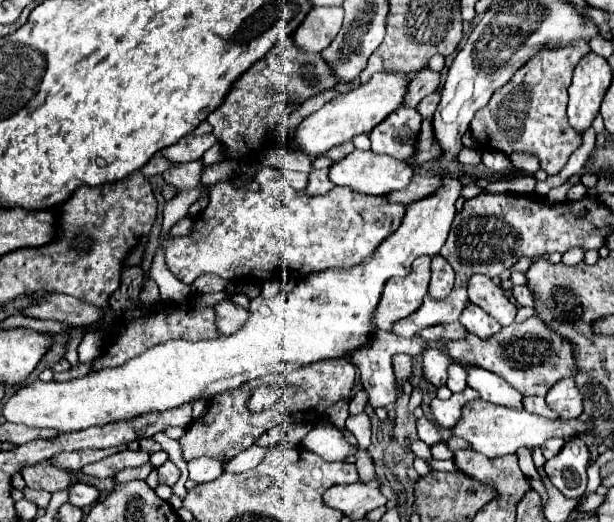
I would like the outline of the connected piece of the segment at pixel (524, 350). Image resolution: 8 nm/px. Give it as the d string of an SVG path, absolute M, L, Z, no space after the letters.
M536 314L522 324L510 324L496 332L490 338L478 338L476 334L468 334L464 340L438 340L440 346L446 348L448 356L464 366L478 366L488 372L504 378L512 388L516 388L522 396L546 396L552 382L566 378L574 370L572 348L568 340L550 332Z

